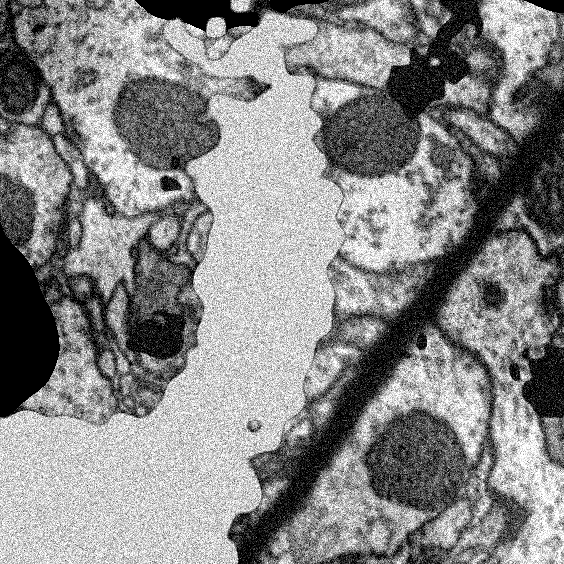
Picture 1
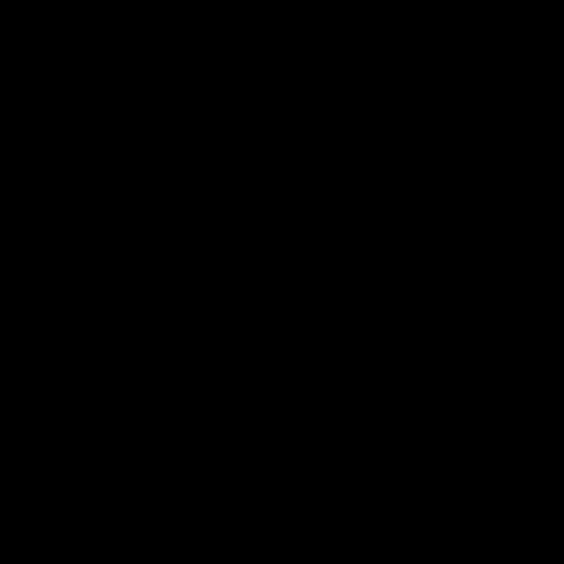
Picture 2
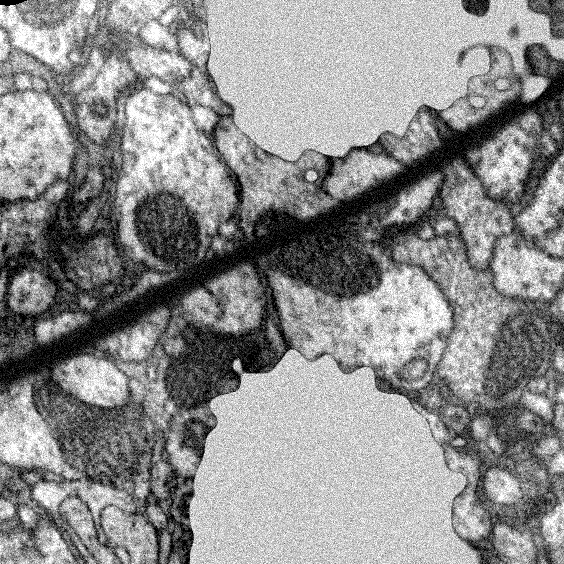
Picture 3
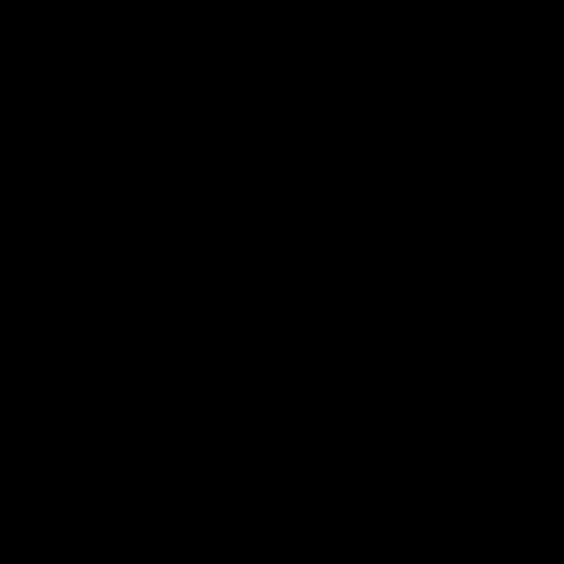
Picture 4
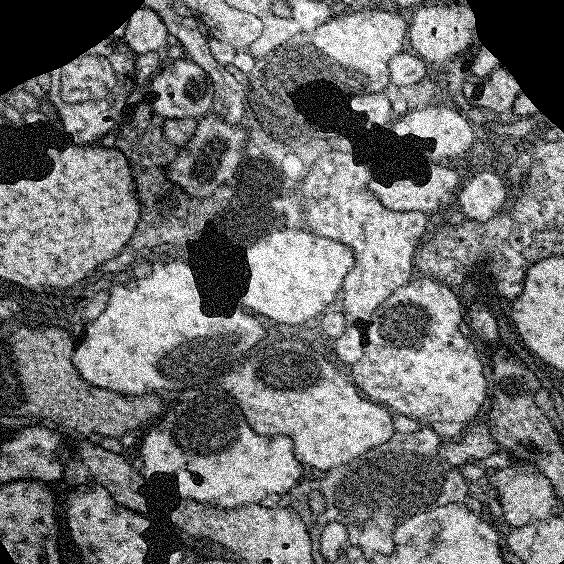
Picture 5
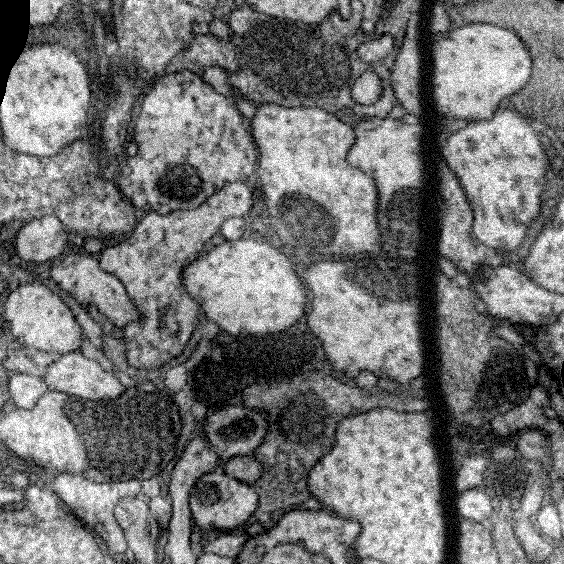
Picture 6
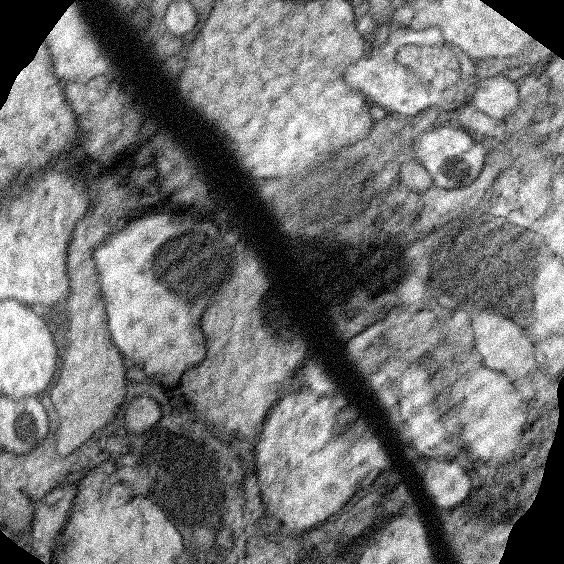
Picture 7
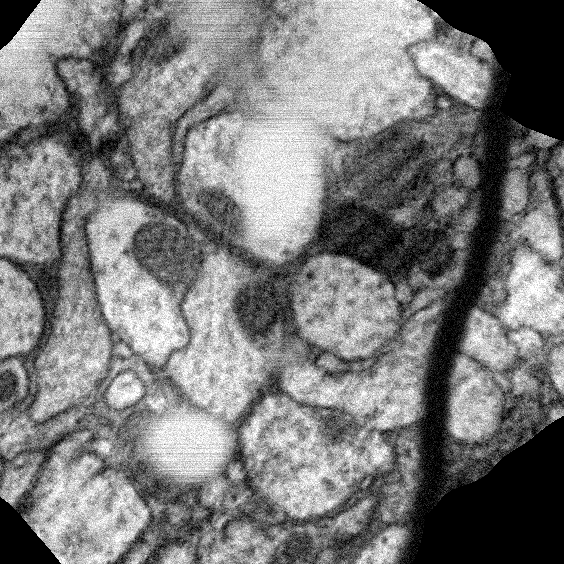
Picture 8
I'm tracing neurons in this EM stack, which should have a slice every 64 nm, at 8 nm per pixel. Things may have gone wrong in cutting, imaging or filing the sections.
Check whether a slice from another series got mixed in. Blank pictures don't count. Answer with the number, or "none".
1

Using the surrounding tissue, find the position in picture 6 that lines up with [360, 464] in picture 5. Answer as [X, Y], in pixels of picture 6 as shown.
[304, 95]

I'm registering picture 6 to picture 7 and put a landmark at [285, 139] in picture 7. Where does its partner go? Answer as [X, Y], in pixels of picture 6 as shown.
[374, 448]

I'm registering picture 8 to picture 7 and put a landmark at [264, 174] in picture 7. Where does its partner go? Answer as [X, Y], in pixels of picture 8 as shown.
[337, 136]

